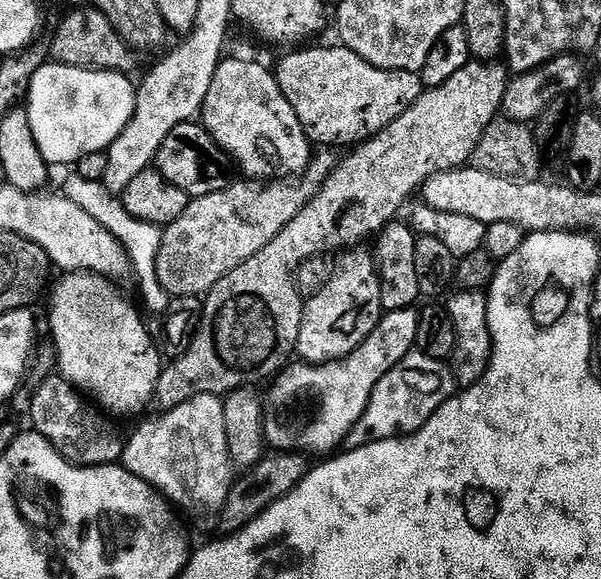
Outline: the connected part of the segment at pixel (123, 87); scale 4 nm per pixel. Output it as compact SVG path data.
M47 61L37 69L31 78L31 87L25 98L29 125L32 126L33 137L39 146L44 161L49 165L70 163L75 165L87 154L106 152L113 140L129 125L135 112L136 84L130 83L126 74L118 71L90 71L66 67L54 61Z

